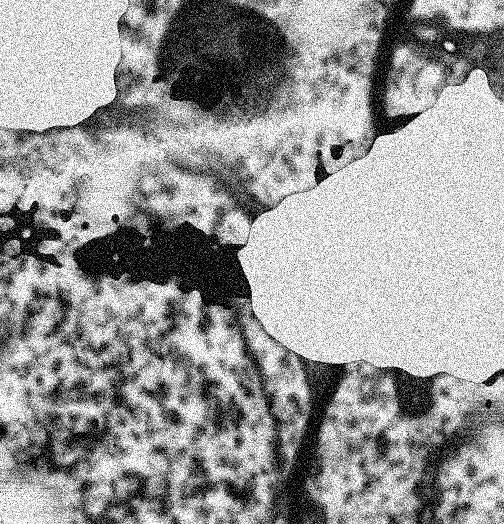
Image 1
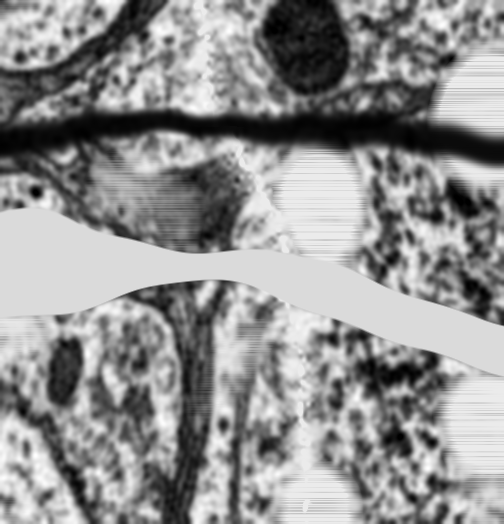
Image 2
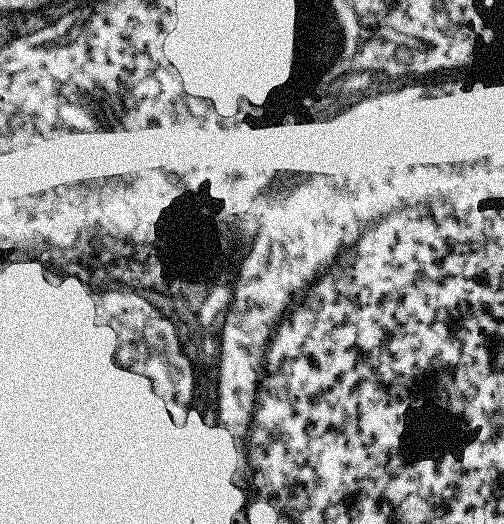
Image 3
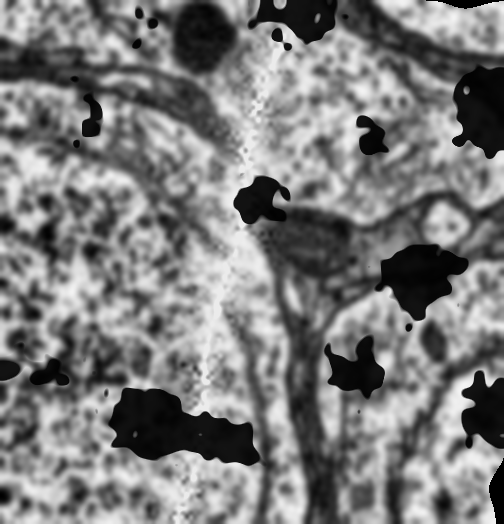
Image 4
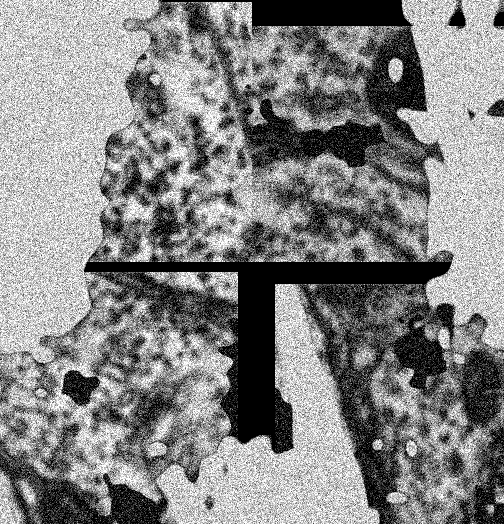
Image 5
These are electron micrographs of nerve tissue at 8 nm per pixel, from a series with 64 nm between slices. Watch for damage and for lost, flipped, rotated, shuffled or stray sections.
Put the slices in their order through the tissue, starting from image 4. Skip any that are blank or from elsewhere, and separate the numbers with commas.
4, 2, 3, 5, 1

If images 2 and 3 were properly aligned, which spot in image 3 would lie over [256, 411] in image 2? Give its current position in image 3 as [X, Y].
[268, 410]

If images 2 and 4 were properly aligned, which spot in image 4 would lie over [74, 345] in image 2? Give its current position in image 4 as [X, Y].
[426, 329]

